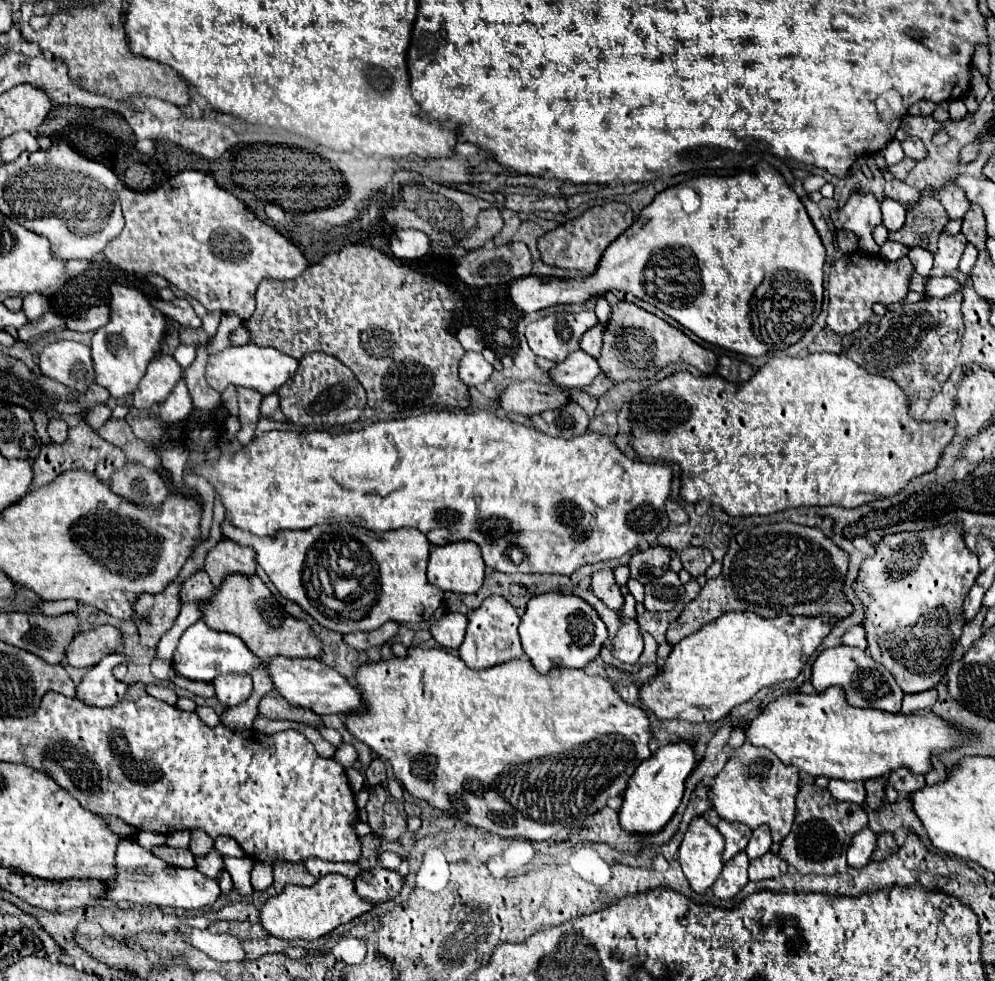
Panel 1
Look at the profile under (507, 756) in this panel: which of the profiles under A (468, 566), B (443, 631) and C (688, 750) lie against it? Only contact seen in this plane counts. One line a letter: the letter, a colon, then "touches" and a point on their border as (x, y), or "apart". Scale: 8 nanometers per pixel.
A: apart
B: touches (445, 648)
C: touches (633, 773)

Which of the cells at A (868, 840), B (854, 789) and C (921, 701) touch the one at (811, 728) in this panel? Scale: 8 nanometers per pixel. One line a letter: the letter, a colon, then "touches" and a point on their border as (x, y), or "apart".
A: apart
B: touches (845, 780)
C: touches (915, 712)

